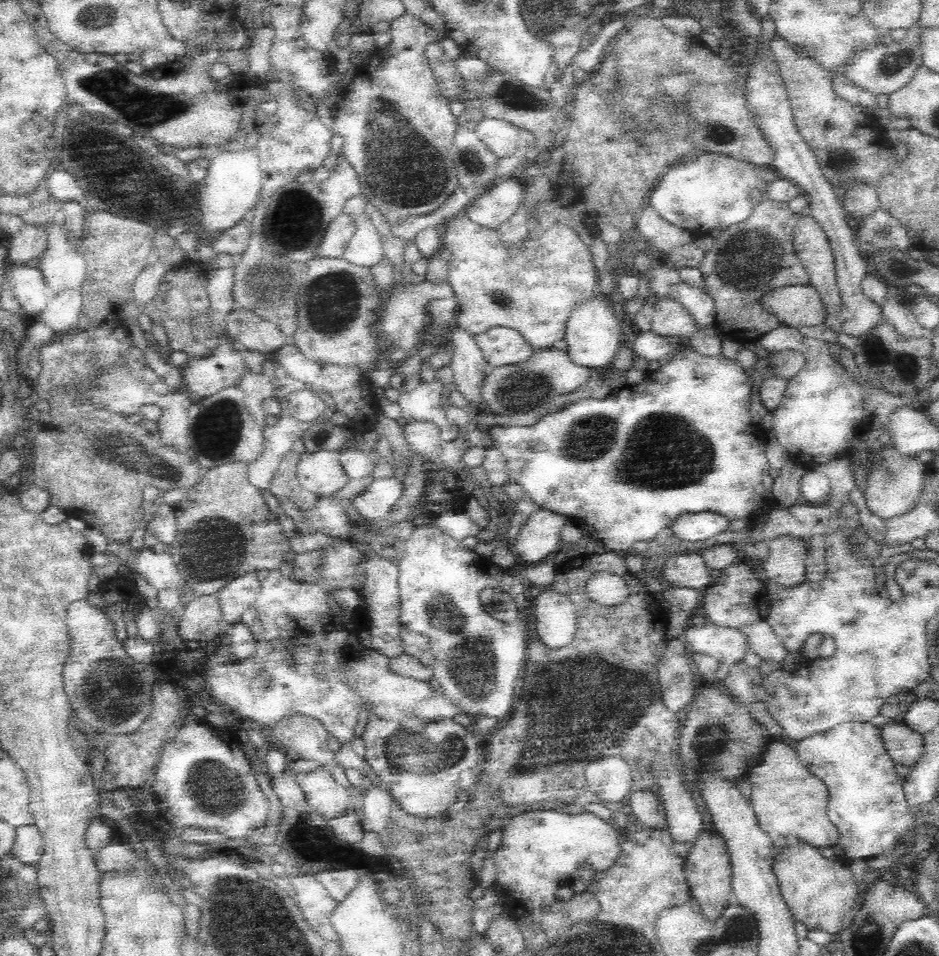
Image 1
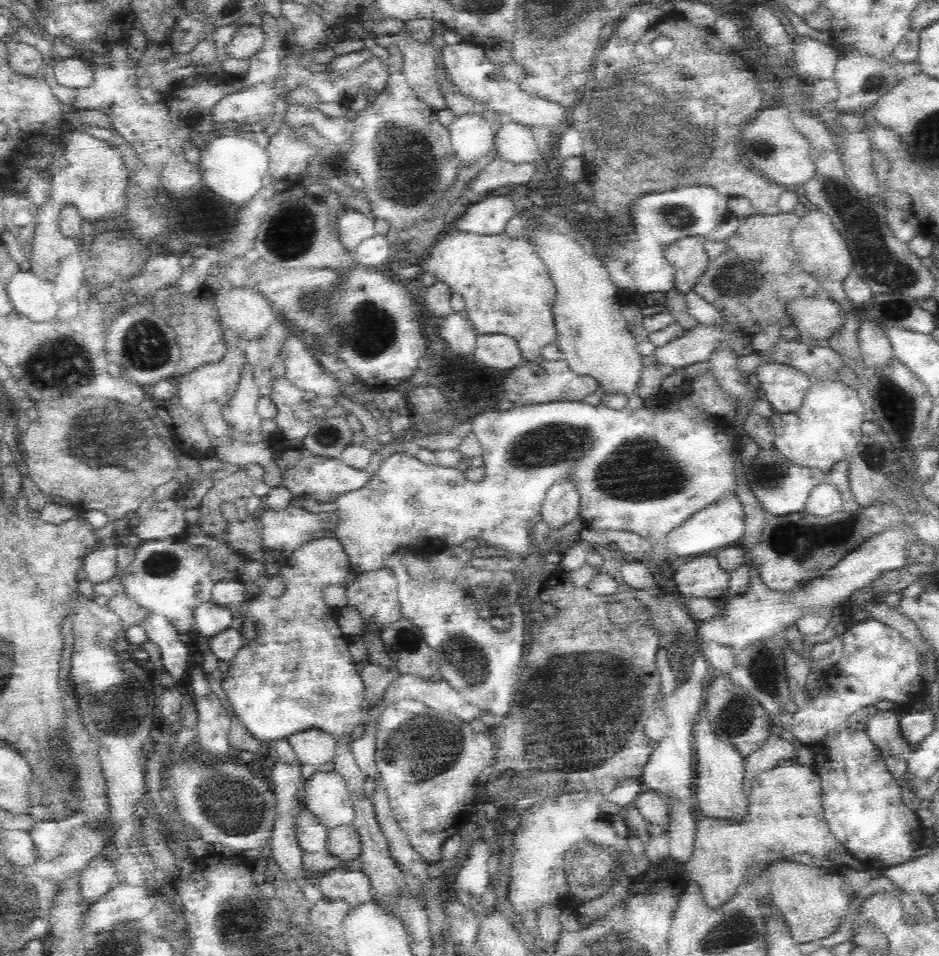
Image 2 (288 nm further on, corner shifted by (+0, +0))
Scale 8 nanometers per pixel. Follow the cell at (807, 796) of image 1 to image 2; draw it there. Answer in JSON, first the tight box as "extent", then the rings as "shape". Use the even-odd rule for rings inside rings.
{"extent":[686,760,846,910],"shape":[[[782,760],[776,768],[762,772],[754,778],[750,792],[748,816],[740,822],[724,822],[712,818],[698,818],[698,832],[694,840],[694,852],[686,862],[690,882],[698,884],[706,906],[718,910],[738,892],[740,884],[748,880],[748,868],[760,862],[762,870],[772,862],[786,860],[792,854],[812,854],[814,860],[822,856],[834,856],[838,862],[846,862],[846,848],[838,844],[826,826],[820,804],[820,776],[806,764],[794,764],[794,760]]]}

